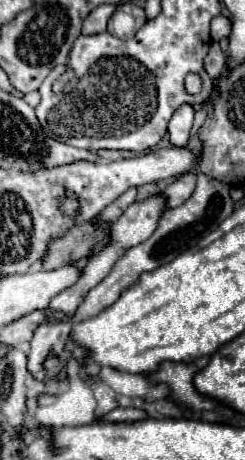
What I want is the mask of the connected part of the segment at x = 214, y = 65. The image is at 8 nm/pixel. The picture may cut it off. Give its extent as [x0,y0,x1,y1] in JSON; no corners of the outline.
[205,42,225,80]

